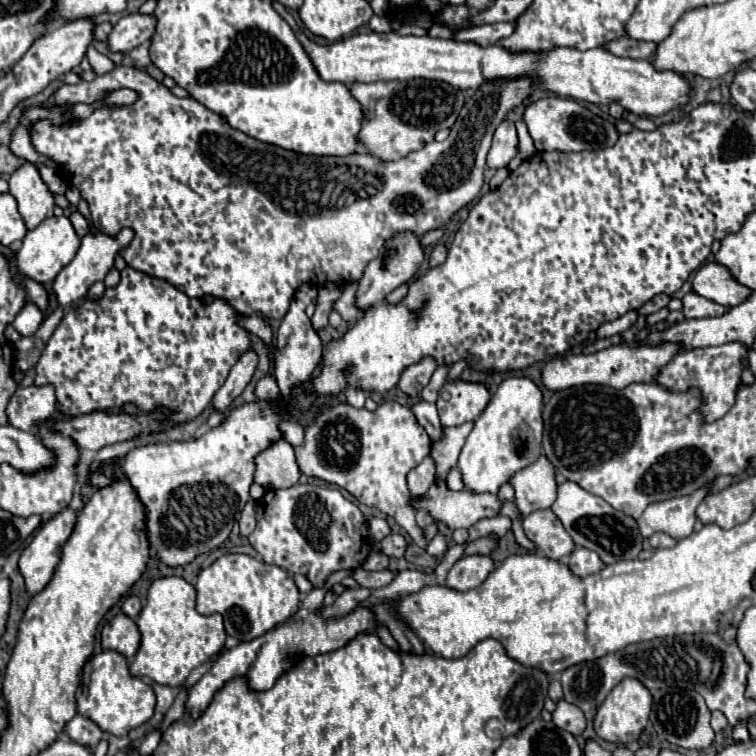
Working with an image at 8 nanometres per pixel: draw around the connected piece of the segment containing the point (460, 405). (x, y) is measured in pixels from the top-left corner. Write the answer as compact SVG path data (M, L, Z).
M453 381L445 383L439 391L436 407L441 423L447 427L475 421L489 403L489 389L483 383Z

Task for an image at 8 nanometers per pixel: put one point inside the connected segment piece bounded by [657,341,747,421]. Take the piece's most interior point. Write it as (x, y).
(716, 371)

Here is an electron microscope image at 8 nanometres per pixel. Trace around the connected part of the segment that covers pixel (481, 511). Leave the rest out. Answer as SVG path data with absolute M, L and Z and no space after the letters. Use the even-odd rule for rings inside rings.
M435 483L427 495L411 501L415 509L427 509L431 517L445 523L449 529L471 527L481 519L497 517L501 499L493 493L473 493L469 489L457 493L445 483Z

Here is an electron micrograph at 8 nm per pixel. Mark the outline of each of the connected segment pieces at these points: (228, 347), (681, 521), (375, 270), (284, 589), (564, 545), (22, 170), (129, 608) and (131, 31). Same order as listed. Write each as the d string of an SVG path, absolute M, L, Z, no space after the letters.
M127 267L121 271L119 285L107 289L99 301L85 301L75 309L67 309L35 365L35 385L55 385L57 409L67 417L119 409L119 405L131 401L139 411L153 411L159 403L171 407L175 411L175 425L191 421L211 403L231 367L239 361L239 355L251 347L249 333L237 325L237 317L239 313L231 311L223 299L215 299L205 307L199 299L183 295L177 287Z
M699 489L685 497L665 499L659 503L651 503L645 513L637 519L641 535L649 537L657 531L671 535L673 539L685 539L693 533L693 525L697 521L695 509L705 497L707 489Z
M401 231L401 233L393 235L391 239L387 239L383 249L379 251L379 255L365 267L365 273L359 281L357 305L371 307L371 305L383 303L391 291L395 291L399 285L409 283L413 279L413 275L419 271L419 267L423 263L423 257L425 257L425 249L421 245L421 237L417 237L415 233Z
M221 555L213 565L197 575L197 605L201 615L223 615L227 635L239 641L261 637L275 625L293 617L299 609L301 595L289 573L277 565L267 565L249 555Z
M551 509L527 515L523 519L523 531L549 559L567 559L575 549L571 535Z
M23 163L11 173L9 193L19 203L19 213L27 229L35 229L43 219L53 215L55 197L49 185L41 179L39 167L35 163Z
M129 595L129 597L123 601L123 605L121 605L121 611L123 611L127 617L131 617L131 619L135 621L135 615L139 615L139 607L141 607L141 601L139 601L139 597L135 597L135 595Z
M129 13L119 19L119 23L113 27L109 35L109 49L127 53L141 43L147 43L157 27L155 15L143 15L143 13Z

